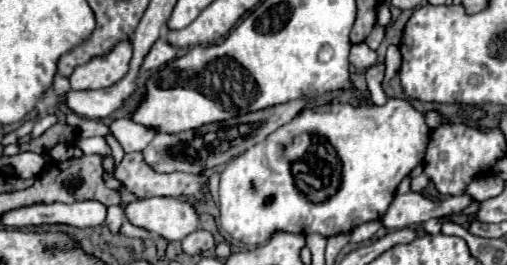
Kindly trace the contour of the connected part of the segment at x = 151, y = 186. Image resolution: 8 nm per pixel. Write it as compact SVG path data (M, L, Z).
M126 153L122 163L116 167L116 177L122 181L120 193L134 193L136 197L202 197L200 185L206 183L202 175L186 175L186 173L170 173L158 175L150 171L146 163L142 163L142 153Z

